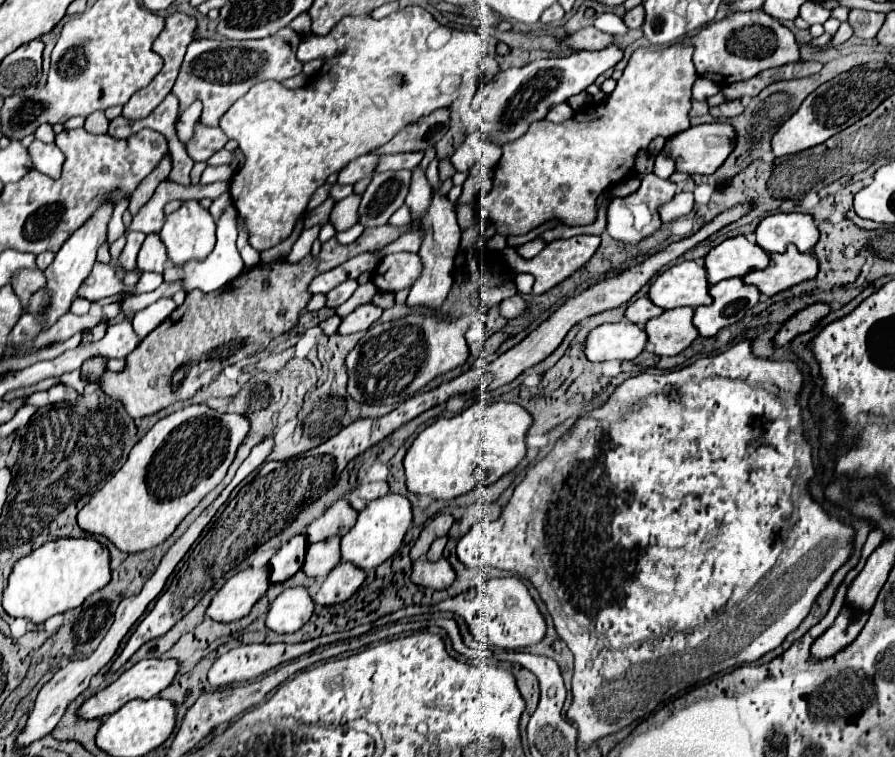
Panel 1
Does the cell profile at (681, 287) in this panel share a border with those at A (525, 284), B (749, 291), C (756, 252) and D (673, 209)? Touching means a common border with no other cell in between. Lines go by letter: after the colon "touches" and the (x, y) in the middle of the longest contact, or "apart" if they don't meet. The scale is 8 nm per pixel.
A: apart
B: touches (710, 296)
C: touches (706, 272)
D: apart

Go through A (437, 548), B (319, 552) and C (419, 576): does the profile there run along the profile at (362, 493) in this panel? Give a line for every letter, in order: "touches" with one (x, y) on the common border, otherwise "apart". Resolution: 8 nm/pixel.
A: apart
B: apart
C: apart

